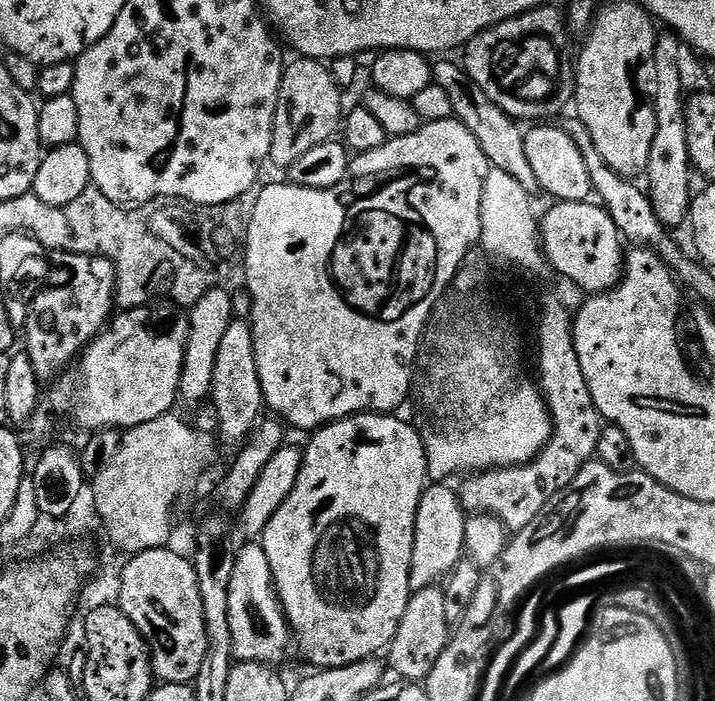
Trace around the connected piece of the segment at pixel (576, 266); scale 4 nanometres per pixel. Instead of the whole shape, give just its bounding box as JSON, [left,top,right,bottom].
[538,200,626,294]

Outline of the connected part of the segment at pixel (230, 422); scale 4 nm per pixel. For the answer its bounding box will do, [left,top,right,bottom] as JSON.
[210,318,265,446]

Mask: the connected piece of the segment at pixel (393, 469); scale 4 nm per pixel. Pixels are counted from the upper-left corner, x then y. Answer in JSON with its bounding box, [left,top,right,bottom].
[262,412,429,669]

